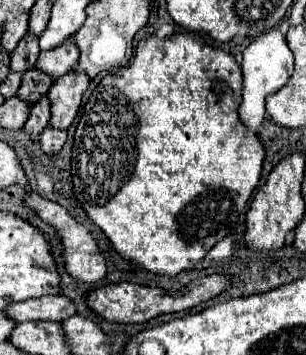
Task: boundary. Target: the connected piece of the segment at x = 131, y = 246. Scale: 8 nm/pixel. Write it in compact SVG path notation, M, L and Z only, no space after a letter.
M175 34L165 40L149 36L137 44L135 58L123 70L107 74L91 92L89 100L85 102L75 130L75 144L73 144L73 160L71 160L73 192L81 208L87 212L87 216L105 232L115 252L121 254L131 264L139 266L141 270L153 272L153 274L165 274L165 276L177 276L183 270L191 270L197 262L205 258L205 254L219 240L223 240L233 232L239 220L239 214L243 212L247 200L257 188L265 154L257 134L251 134L251 130L237 116L237 108L241 104L241 86L243 86L243 78L241 78L239 64L231 54L223 52L221 48L211 48L203 44L195 34Z

